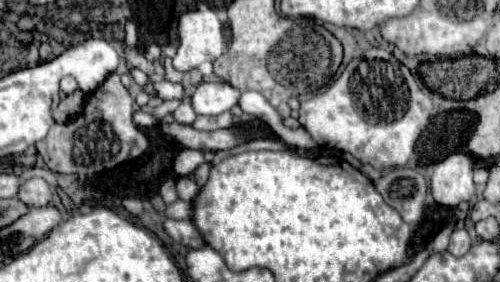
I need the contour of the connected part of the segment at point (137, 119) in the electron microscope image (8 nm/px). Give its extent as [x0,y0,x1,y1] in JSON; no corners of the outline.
[132,109,156,127]

